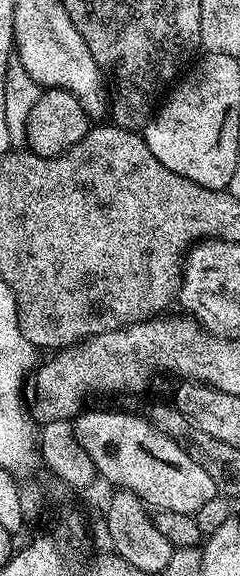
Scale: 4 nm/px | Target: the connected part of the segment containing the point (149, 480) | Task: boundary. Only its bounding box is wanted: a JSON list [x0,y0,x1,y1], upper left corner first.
[74,411,217,515]

